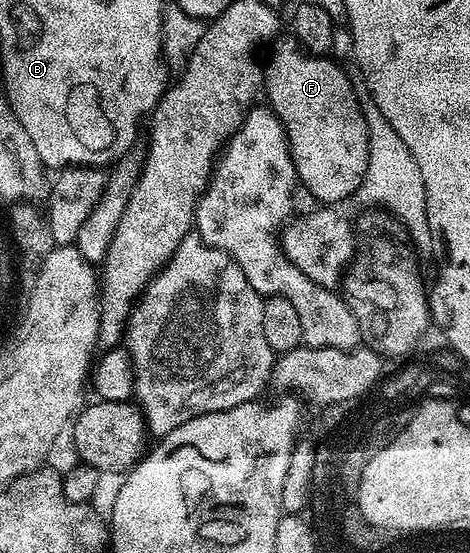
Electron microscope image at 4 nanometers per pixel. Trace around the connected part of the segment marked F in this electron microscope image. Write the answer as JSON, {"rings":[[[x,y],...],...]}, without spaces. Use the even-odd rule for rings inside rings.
{"rings":[[[293,38],[281,40],[269,49],[270,61],[267,59],[264,64],[264,96],[270,99],[267,100],[268,107],[278,115],[286,131],[298,184],[308,189],[315,201],[326,206],[338,206],[341,200],[357,193],[368,170],[368,126],[354,93],[355,81],[350,80],[349,74],[331,58],[311,56]]]}

